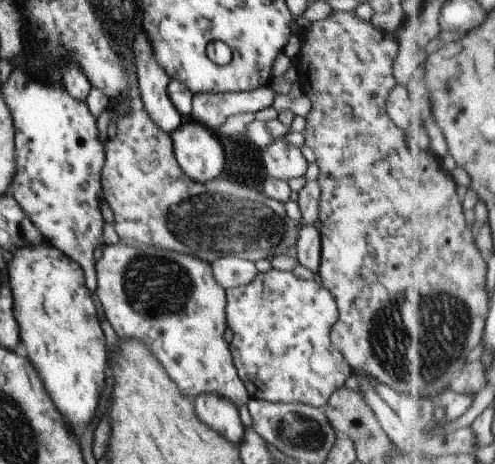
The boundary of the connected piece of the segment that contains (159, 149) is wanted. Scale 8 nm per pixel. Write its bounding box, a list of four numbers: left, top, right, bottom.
[100,104,298,264]

